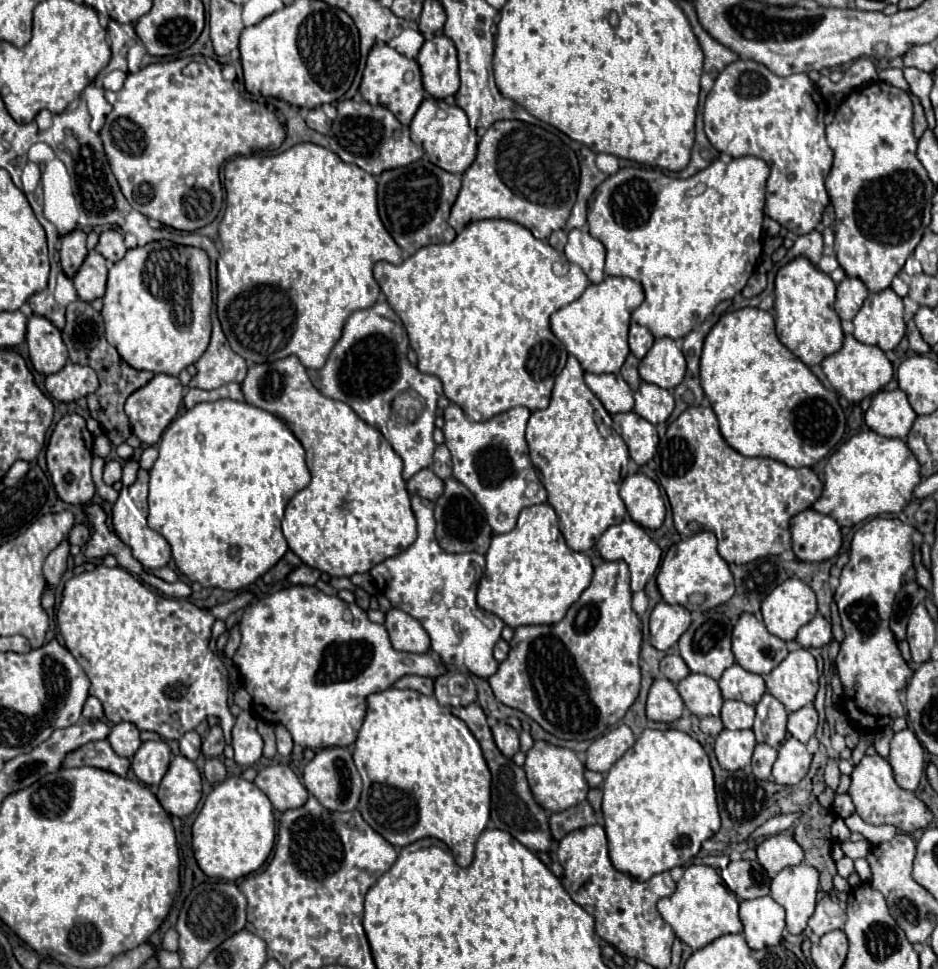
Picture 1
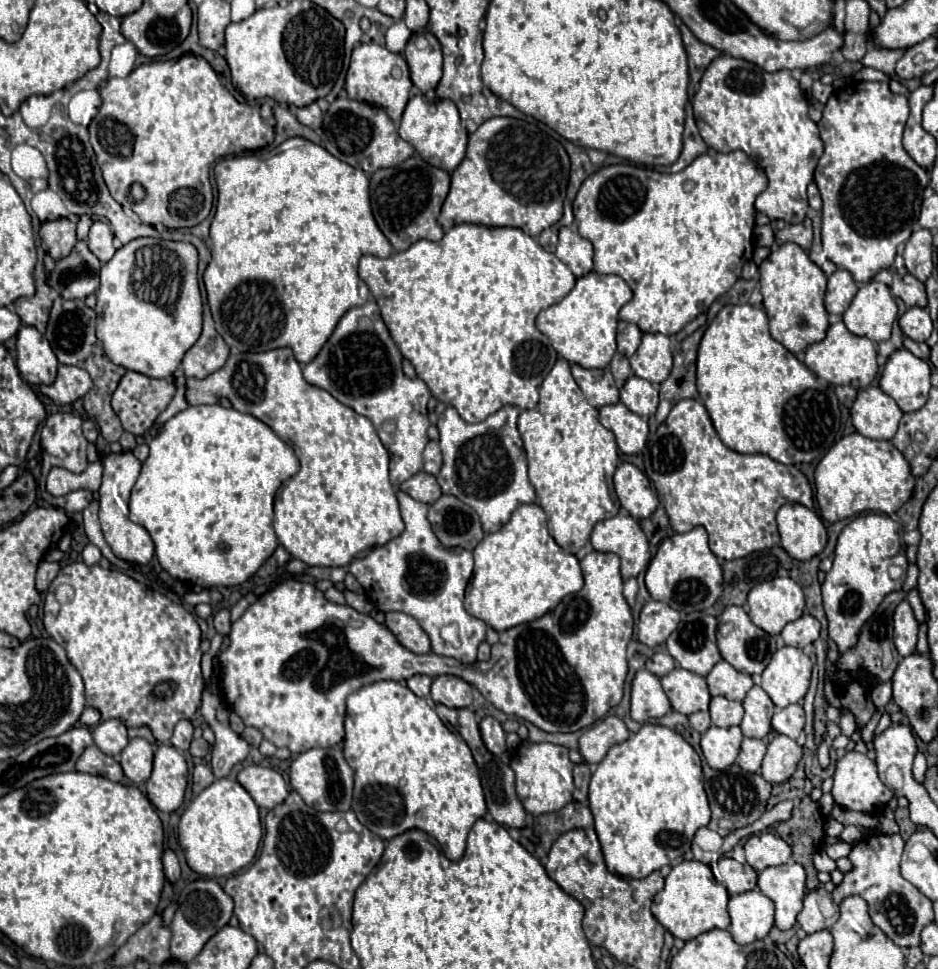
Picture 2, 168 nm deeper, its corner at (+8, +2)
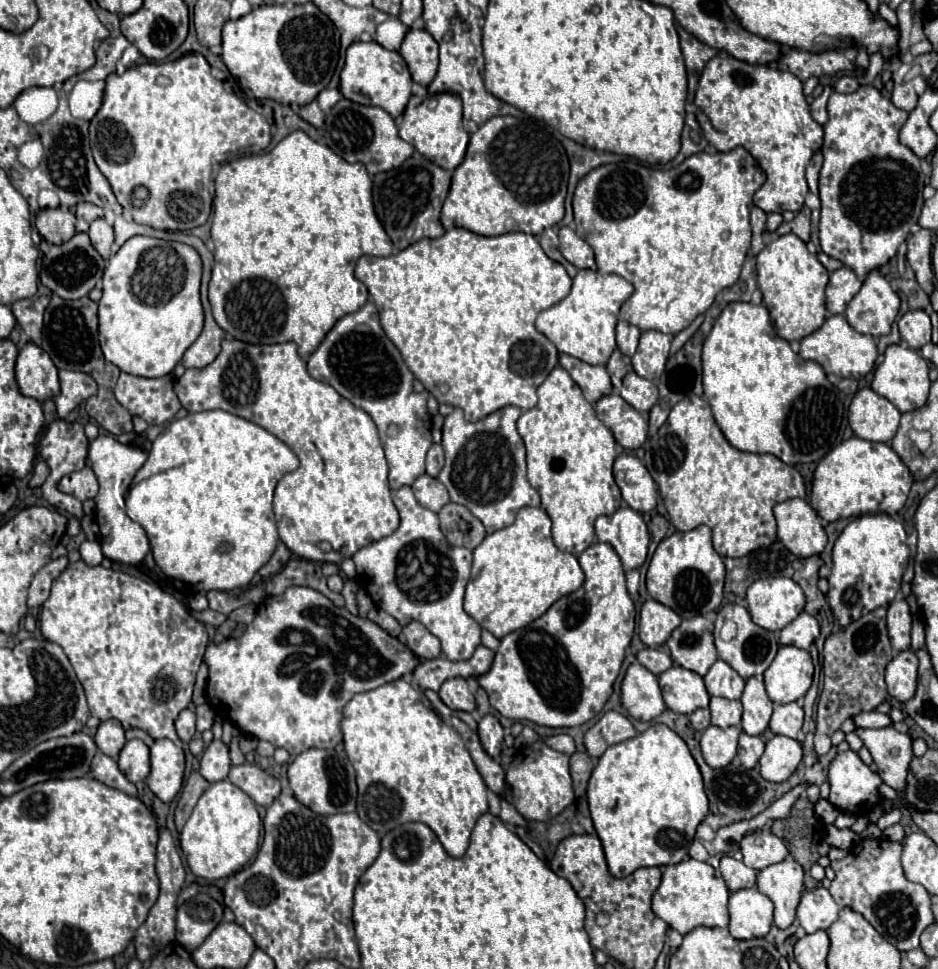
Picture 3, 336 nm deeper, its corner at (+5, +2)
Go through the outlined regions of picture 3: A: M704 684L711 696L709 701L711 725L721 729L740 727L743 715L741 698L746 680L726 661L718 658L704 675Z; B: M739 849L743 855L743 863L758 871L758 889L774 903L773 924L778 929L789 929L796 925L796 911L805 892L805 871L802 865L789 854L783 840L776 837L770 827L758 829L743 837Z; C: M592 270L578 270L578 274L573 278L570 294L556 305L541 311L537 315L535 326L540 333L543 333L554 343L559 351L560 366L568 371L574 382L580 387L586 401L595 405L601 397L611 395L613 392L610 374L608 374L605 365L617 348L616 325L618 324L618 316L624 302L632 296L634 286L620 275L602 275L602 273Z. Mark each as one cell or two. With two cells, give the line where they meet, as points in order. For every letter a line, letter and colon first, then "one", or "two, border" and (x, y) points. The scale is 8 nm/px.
A: two, border (711, 696), (723, 696), (740, 700)
B: two, border (788, 853), (782, 860), (769, 864), (758, 871)
C: two, border (559, 354), (569, 354), (589, 364), (602, 364), (604, 366)

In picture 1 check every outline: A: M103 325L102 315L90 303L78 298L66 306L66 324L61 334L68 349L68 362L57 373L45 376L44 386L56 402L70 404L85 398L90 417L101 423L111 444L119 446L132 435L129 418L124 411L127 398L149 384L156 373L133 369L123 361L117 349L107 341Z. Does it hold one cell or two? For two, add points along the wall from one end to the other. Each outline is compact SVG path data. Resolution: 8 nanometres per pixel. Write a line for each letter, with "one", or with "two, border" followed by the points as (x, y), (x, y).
A: two, border (68, 362), (87, 365), (95, 373), (98, 385), (86, 398)

